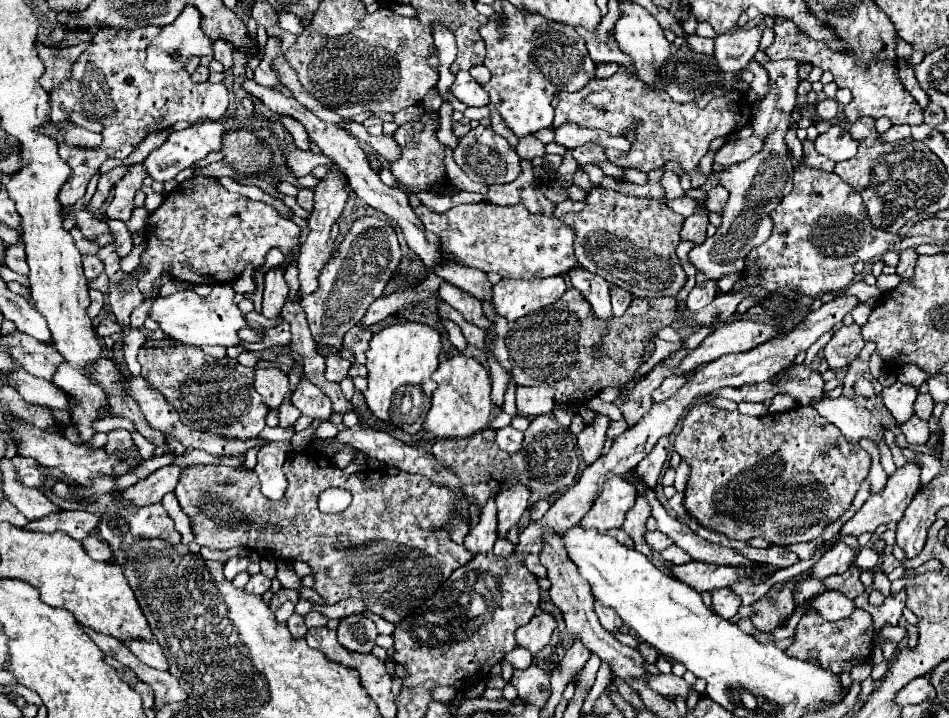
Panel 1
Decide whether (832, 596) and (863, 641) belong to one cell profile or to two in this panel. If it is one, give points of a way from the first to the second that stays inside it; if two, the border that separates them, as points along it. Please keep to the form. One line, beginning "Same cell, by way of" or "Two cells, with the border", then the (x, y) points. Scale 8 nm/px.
Two cells, with the border (807, 609), (815, 610), (815, 612), (818, 612), (829, 622), (836, 622), (851, 616), (856, 608)

